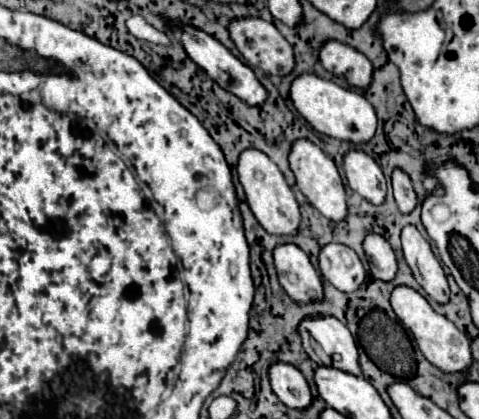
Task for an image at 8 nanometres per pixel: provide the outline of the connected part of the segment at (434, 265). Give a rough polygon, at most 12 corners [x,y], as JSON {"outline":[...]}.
{"outline":[[416,226],[400,232],[416,282],[446,304],[450,288],[440,260]]}

